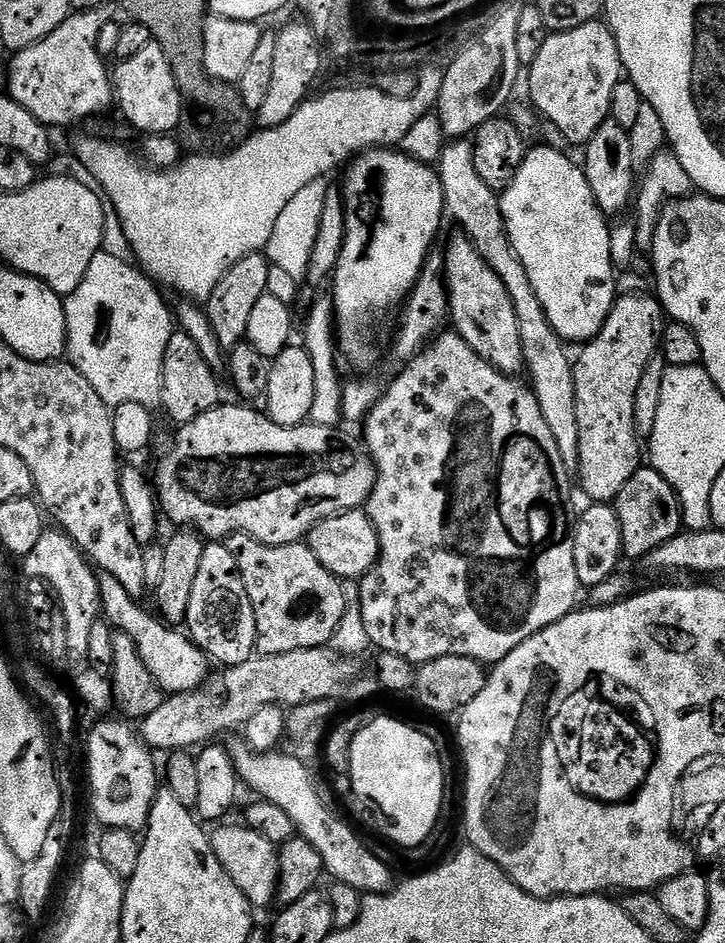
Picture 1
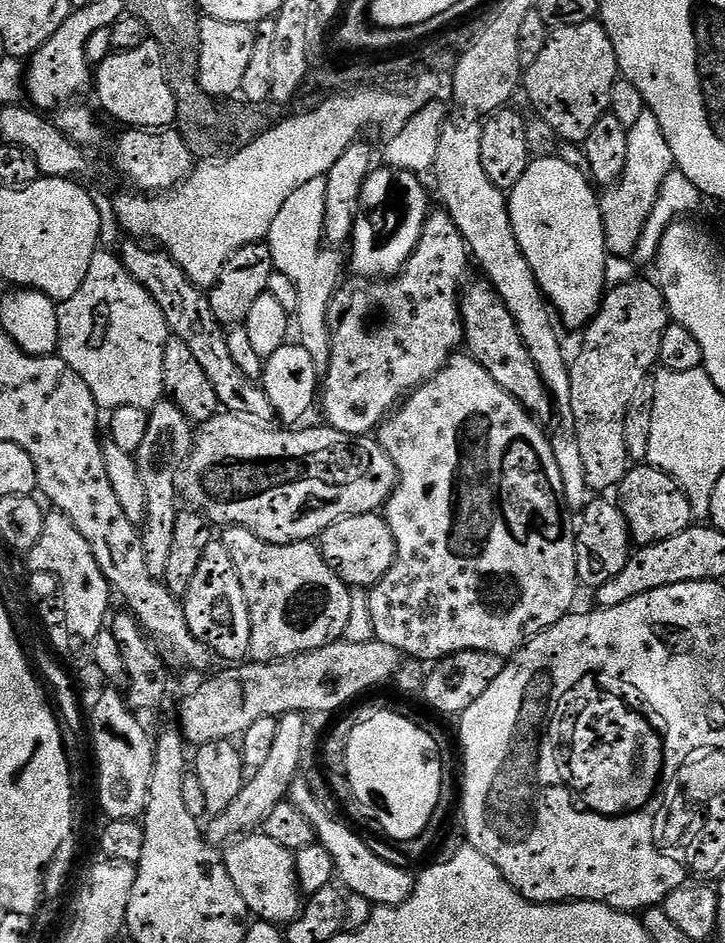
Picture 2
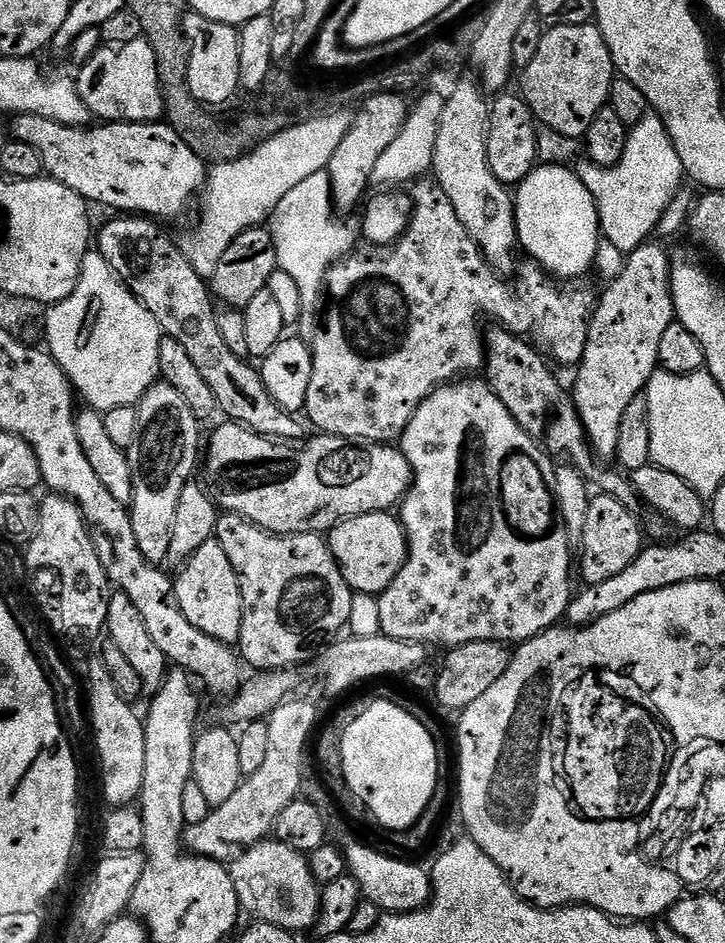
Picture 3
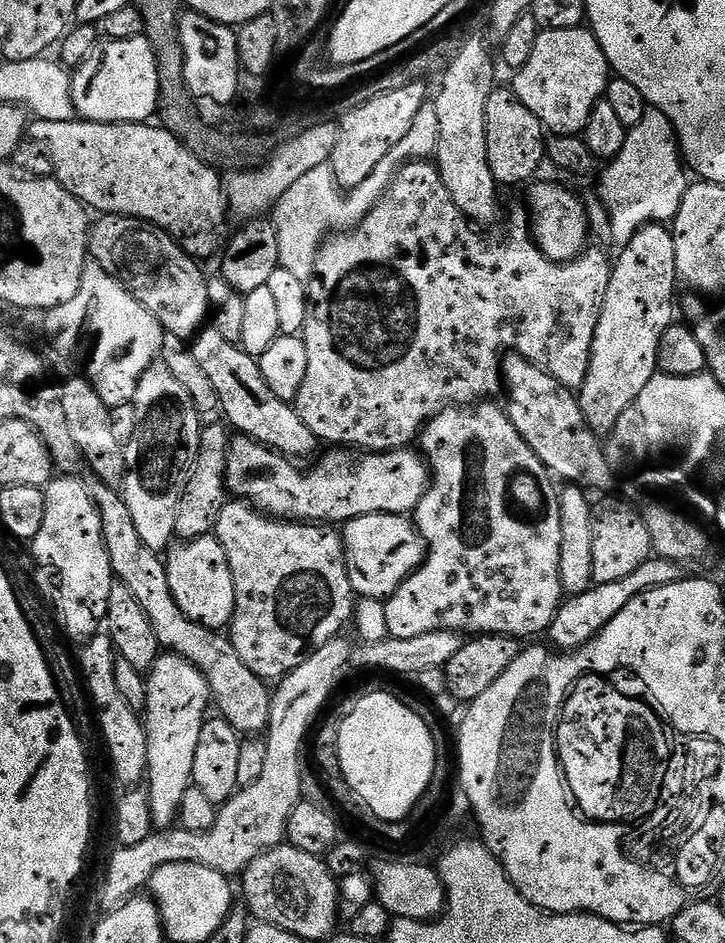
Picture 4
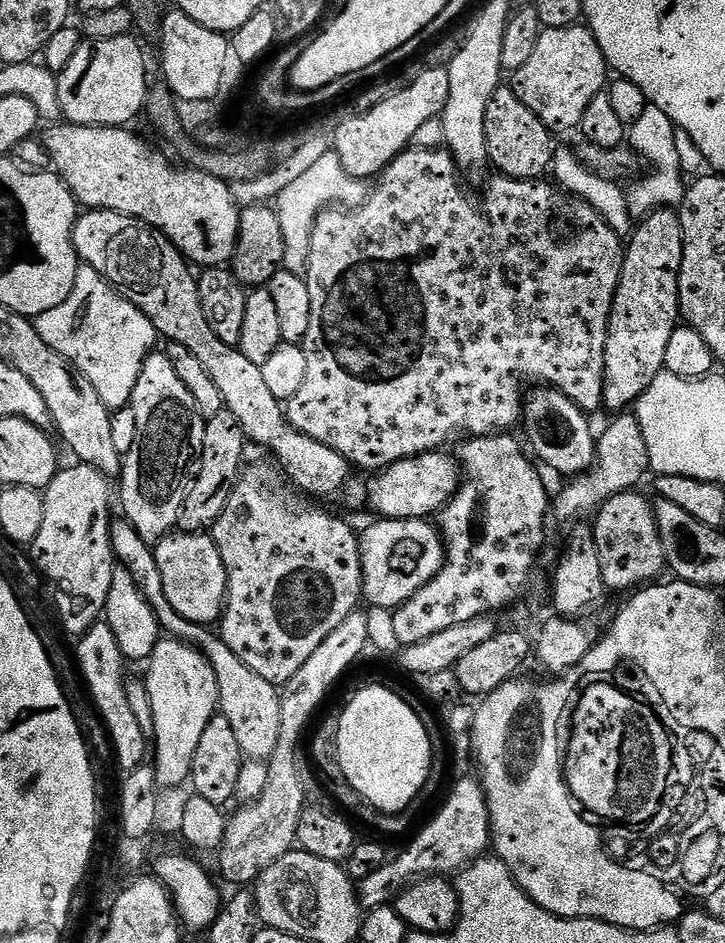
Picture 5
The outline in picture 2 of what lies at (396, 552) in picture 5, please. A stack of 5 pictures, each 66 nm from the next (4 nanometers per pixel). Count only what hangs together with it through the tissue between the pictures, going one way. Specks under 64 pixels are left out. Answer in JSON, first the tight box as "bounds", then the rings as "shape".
{"bounds":[318,512,396,589],"shape":[[[375,512],[354,514],[338,522],[330,522],[330,526],[326,526],[324,533],[318,537],[318,547],[330,570],[334,570],[334,574],[352,588],[369,589],[377,584],[386,570],[390,570],[396,557],[396,543],[390,534],[390,526],[383,515]]]}

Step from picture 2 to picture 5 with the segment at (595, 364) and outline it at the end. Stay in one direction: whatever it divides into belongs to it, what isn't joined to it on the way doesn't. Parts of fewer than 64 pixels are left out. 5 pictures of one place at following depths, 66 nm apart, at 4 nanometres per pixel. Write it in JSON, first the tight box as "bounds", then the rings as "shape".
{"bounds":[602,208,684,414],"shape":[[[671,208],[649,213],[635,225],[627,241],[622,278],[618,282],[606,334],[602,404],[612,414],[631,409],[650,382],[664,371],[666,345],[682,320],[678,282],[683,253],[684,231],[679,215]]]}

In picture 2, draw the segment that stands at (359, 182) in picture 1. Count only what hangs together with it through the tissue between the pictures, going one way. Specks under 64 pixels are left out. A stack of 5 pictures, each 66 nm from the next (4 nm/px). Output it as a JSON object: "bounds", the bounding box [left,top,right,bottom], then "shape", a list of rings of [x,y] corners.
{"bounds":[352,167,428,278],"shape":[[[373,167],[360,195],[360,209],[352,231],[352,268],[360,278],[387,278],[396,275],[414,254],[428,220],[428,192],[419,175],[395,167]]]}

